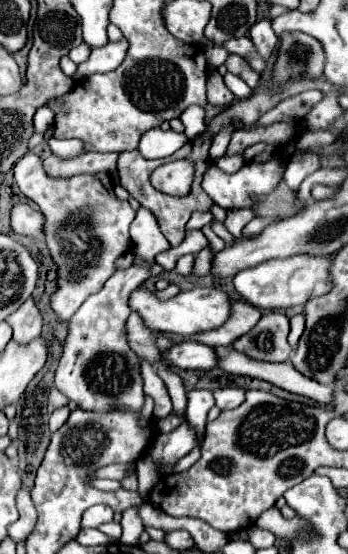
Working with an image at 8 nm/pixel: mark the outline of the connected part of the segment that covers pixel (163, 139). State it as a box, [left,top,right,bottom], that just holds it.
[137,128,187,158]

